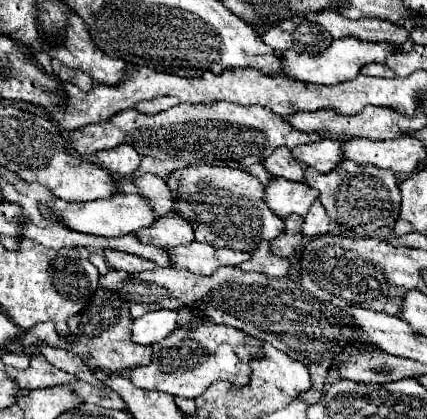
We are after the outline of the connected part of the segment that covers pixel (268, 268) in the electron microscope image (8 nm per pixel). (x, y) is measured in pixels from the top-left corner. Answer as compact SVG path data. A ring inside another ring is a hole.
M264 241L252 251L252 257L240 263L238 267L244 271L256 271L256 273L264 273L270 277L284 277L290 269L290 261L270 253L270 243Z

